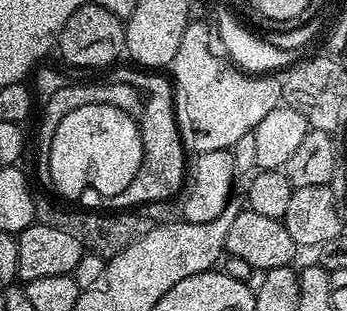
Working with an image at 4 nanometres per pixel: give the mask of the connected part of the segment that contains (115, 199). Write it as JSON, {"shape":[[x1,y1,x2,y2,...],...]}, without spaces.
{"shape":[[117,66,109,82,126,83,137,89,143,97,140,118,138,121,141,133,141,163,136,174,128,183,127,189,110,196,98,194,96,189,84,189,79,196,79,202,83,208,91,210,119,211,137,208,136,205,154,203,170,198,183,190,188,173,188,153,180,137,178,122,175,119,174,91,171,80,162,73,145,71,136,67]]}

